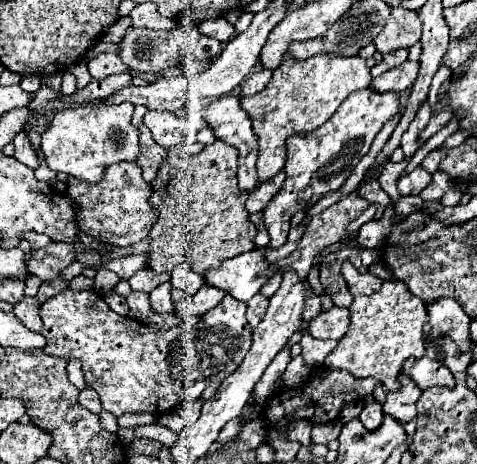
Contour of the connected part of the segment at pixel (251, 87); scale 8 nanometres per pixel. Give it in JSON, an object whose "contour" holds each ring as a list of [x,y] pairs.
{"contour":[[[258,70],[258,72],[250,74],[246,78],[246,82],[242,84],[242,88],[240,88],[240,98],[248,98],[248,96],[254,96],[254,94],[262,92],[268,86],[270,80],[272,80],[270,70]]]}

